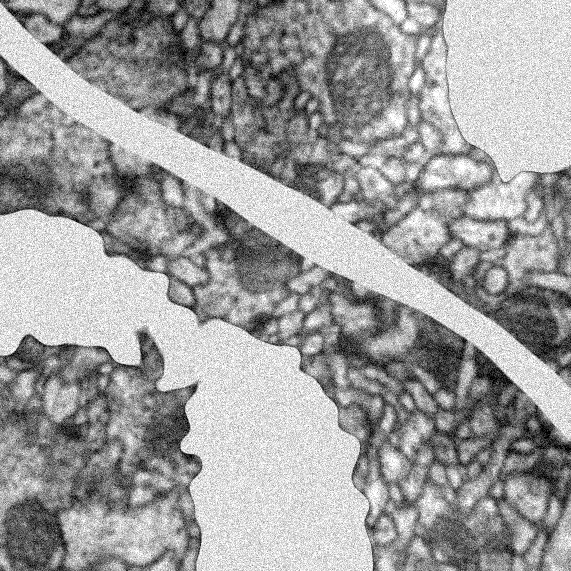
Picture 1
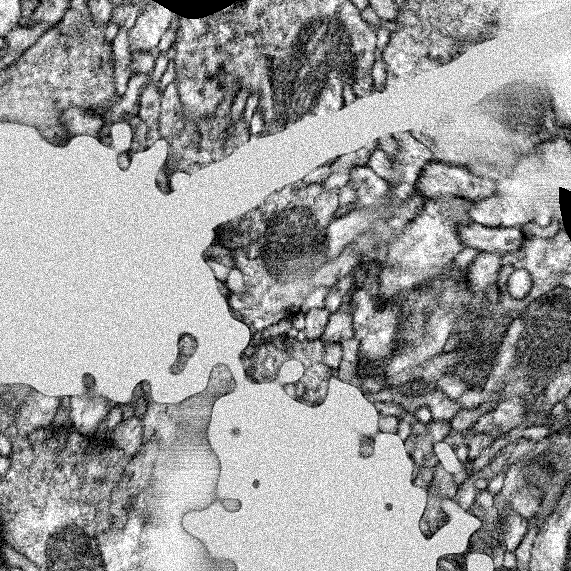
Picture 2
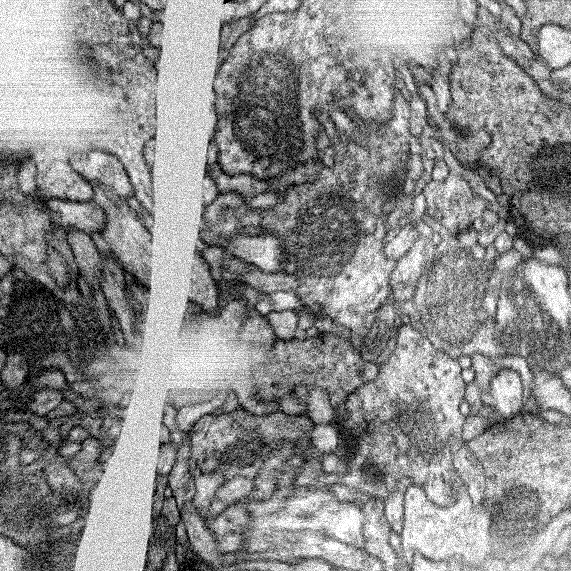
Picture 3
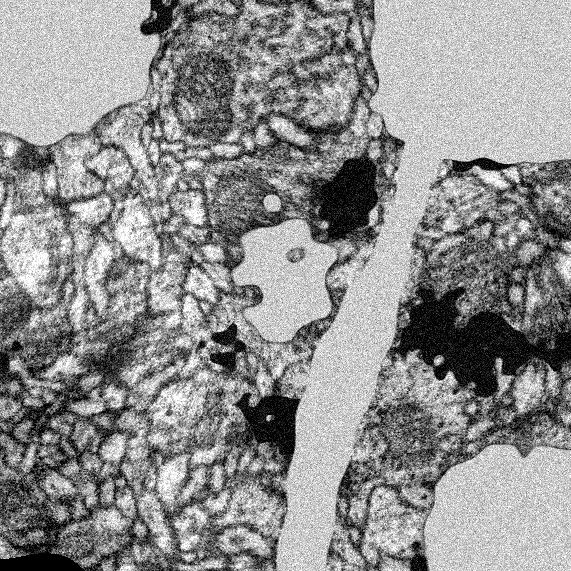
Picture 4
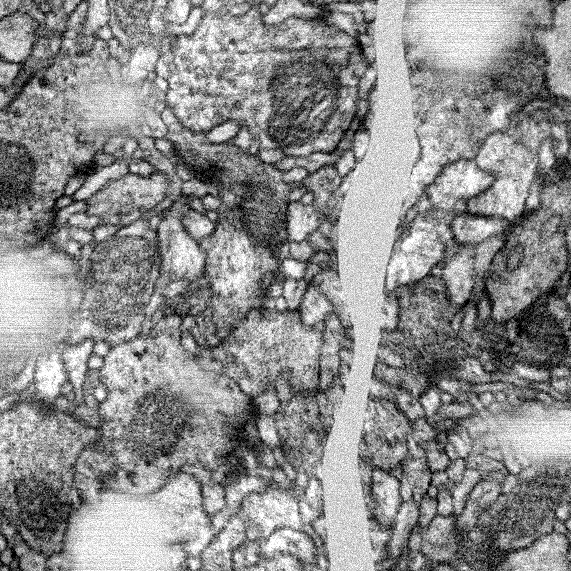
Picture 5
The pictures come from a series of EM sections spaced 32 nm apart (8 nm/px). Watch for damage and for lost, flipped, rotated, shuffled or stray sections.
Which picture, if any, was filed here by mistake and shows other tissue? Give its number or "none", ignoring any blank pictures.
none

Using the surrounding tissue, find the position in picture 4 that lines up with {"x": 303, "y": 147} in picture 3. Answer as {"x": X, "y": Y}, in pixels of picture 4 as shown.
{"x": 227, "y": 130}

